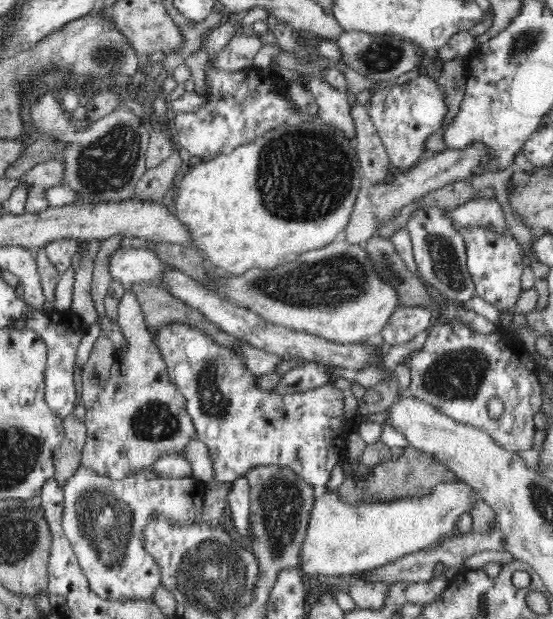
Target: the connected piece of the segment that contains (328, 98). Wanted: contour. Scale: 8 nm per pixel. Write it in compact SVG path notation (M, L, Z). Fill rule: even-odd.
M320 75L306 79L307 89L312 92L313 100L318 104L318 116L327 126L340 130L355 147L355 121L350 113L348 97L345 91L330 88Z

